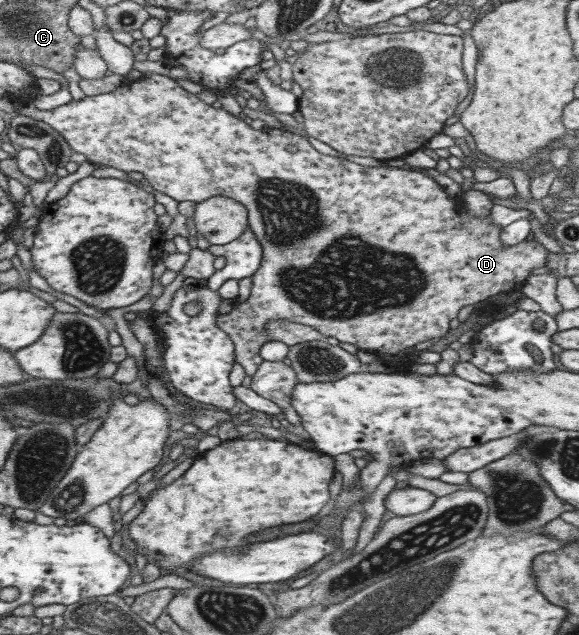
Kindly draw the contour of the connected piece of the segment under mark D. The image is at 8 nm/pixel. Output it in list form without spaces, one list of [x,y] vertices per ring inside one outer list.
[[[148,73],[143,79],[125,82],[123,85],[108,93],[86,96],[81,100],[55,107],[51,110],[38,109],[33,102],[17,106],[17,113],[27,115],[37,121],[43,121],[58,131],[71,146],[74,152],[83,153],[91,163],[101,166],[107,165],[129,171],[143,173],[144,179],[154,190],[165,193],[177,202],[191,201],[195,204],[203,203],[211,197],[227,197],[241,203],[248,211],[248,227],[256,235],[257,241],[262,247],[262,260],[259,269],[252,275],[252,286],[249,297],[243,303],[235,304],[231,312],[217,314],[217,324],[231,338],[234,345],[234,358],[242,365],[246,375],[252,375],[257,371],[262,357],[259,355],[261,346],[270,341],[268,334],[268,321],[272,319],[286,319],[293,323],[308,325],[319,331],[324,338],[335,337],[340,342],[351,343],[359,349],[373,349],[373,353],[379,358],[389,359],[393,363],[400,359],[414,358],[411,347],[419,341],[429,341],[435,337],[441,338],[449,331],[450,321],[458,317],[460,309],[465,305],[474,305],[487,297],[503,293],[505,291],[520,288],[531,275],[532,269],[543,267],[548,258],[549,251],[546,247],[535,242],[532,237],[519,242],[517,245],[504,245],[500,239],[503,228],[491,224],[490,215],[475,217],[469,215],[461,205],[461,199],[451,199],[451,195],[425,172],[408,167],[392,168],[389,166],[369,167],[350,162],[341,157],[321,154],[315,150],[307,138],[295,134],[283,128],[265,128],[255,130],[237,115],[227,112],[223,108],[213,108],[205,104],[195,94],[181,88],[173,78],[165,75]]]

